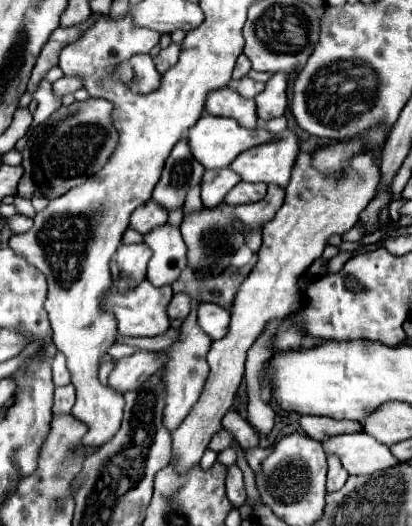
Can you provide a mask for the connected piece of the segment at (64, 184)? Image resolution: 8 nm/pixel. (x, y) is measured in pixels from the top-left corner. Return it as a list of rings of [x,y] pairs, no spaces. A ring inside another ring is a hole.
[[[105,99],[75,101],[69,107],[59,107],[49,121],[35,127],[27,139],[23,149],[23,177],[19,181],[17,195],[33,199],[33,197],[47,197],[55,199],[61,193],[67,193],[71,187],[81,185],[85,177],[97,173],[101,165],[109,159],[113,149],[117,147],[117,131],[113,129],[109,113],[113,105]]]

